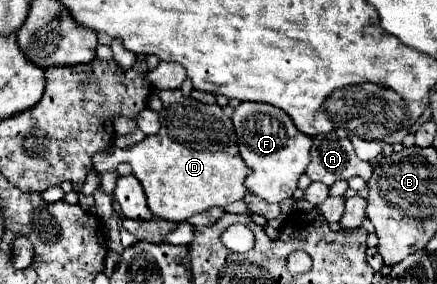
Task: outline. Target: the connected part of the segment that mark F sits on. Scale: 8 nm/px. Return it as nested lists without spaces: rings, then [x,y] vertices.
[[[240,102],[240,106],[234,108],[232,122],[238,136],[240,156],[252,168],[246,178],[248,192],[264,198],[266,202],[284,202],[292,198],[298,188],[298,178],[310,164],[312,138],[302,134],[284,110],[264,102]]]

